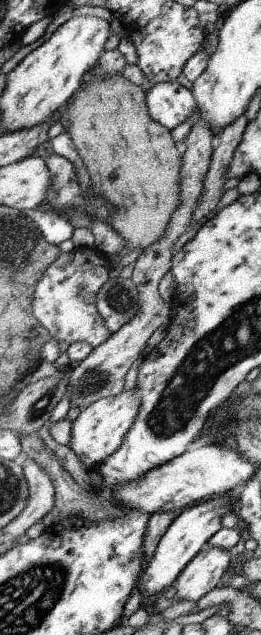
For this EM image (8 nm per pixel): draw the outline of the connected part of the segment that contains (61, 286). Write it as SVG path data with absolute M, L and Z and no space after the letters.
M74 248L60 254L37 282L32 310L37 321L59 341L85 342L92 348L105 343L111 334L97 311L97 291L107 283L109 269L101 252L93 248Z

